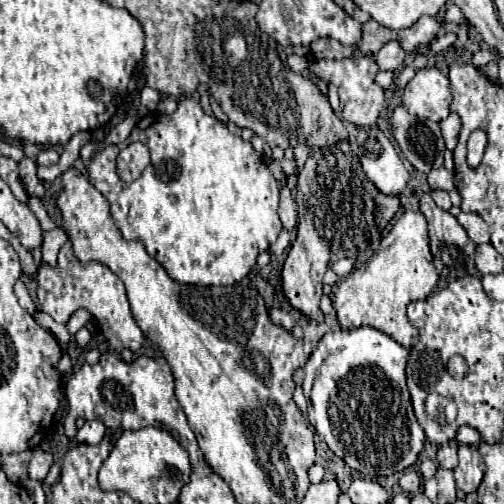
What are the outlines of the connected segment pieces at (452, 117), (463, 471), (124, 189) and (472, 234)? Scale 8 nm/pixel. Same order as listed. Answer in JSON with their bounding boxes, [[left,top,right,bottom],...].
[[439,113,461,149],[455,445,485,493],[87,97,281,285],[457,213,489,245]]

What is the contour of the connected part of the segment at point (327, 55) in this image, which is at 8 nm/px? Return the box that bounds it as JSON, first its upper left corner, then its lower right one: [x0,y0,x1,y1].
[311,39,355,59]

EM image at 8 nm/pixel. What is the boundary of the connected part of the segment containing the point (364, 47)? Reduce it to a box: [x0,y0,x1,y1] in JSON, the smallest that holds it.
[357,19,393,53]

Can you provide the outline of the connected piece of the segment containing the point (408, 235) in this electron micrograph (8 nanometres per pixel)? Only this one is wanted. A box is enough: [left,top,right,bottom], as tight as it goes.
[333,211,439,349]

